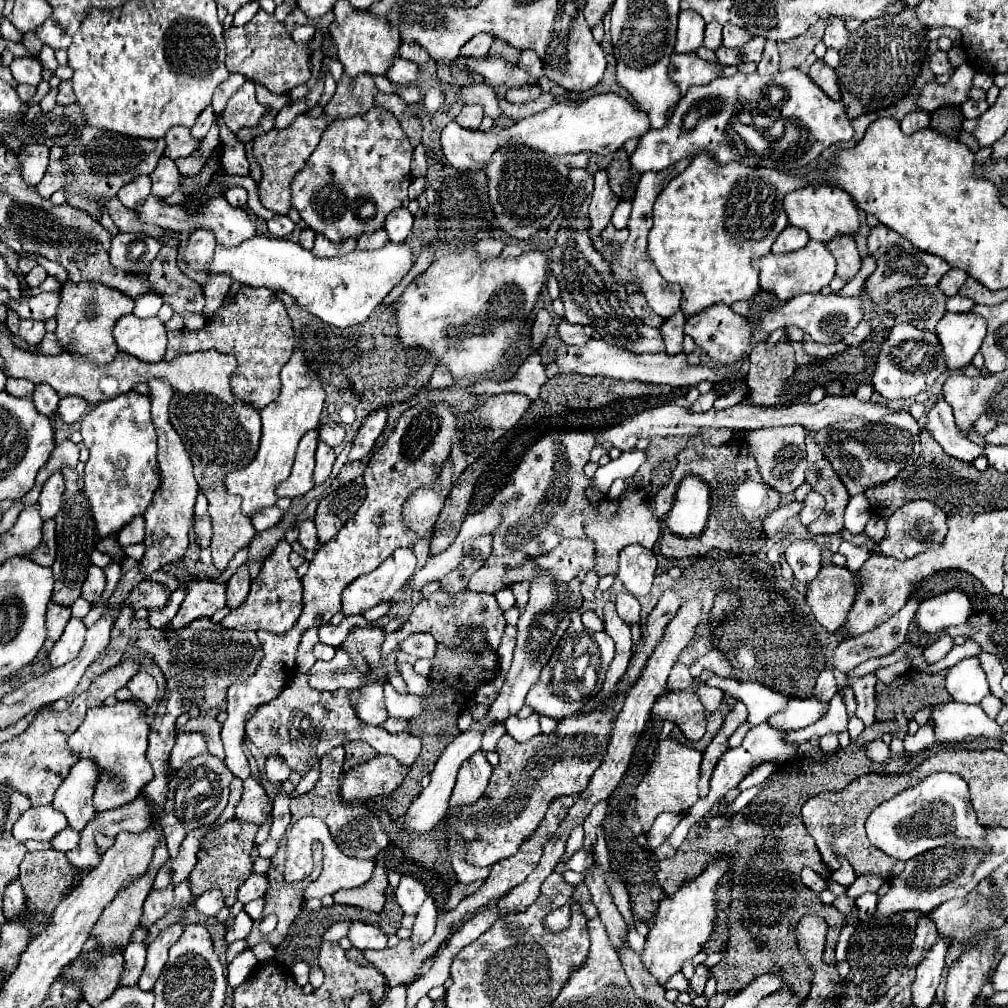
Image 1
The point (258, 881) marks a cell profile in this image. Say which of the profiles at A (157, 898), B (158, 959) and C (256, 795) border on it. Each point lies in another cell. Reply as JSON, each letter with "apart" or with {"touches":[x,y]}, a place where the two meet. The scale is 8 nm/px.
{"A":"apart","B":"apart","C":"apart"}

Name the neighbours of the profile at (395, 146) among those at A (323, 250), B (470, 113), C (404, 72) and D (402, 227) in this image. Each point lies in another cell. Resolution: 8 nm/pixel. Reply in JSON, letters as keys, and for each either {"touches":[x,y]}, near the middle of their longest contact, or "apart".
{"A":{"touches":[335,241]},"B":"apart","C":"apart","D":{"touches":[389,213]}}

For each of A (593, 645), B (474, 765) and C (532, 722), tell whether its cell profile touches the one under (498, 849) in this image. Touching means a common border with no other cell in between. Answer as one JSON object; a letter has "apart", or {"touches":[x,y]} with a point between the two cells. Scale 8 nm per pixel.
{"A":{"touches":[570,713]},"B":{"touches":[482,792]},"C":{"touches":[519,741]}}

